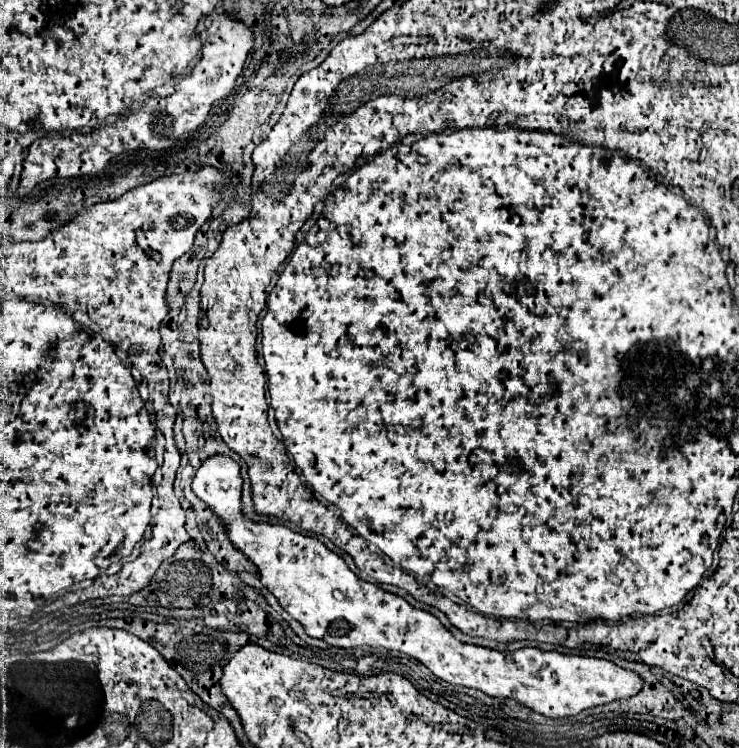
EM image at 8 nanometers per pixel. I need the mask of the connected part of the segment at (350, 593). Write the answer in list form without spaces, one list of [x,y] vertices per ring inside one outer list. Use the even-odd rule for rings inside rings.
[[[225,455],[209,457],[193,479],[195,495],[221,517],[231,543],[259,567],[263,585],[267,585],[279,599],[281,607],[305,627],[307,635],[323,639],[333,647],[351,649],[369,645],[401,651],[421,661],[431,673],[447,683],[473,687],[491,697],[515,699],[517,703],[553,719],[573,717],[583,709],[627,699],[643,687],[637,673],[621,669],[605,659],[523,647],[513,651],[509,663],[509,659],[497,649],[461,643],[435,615],[409,605],[399,595],[359,579],[347,563],[337,553],[329,551],[317,537],[295,533],[283,525],[243,519],[241,485],[243,479],[239,475],[239,465]]]

